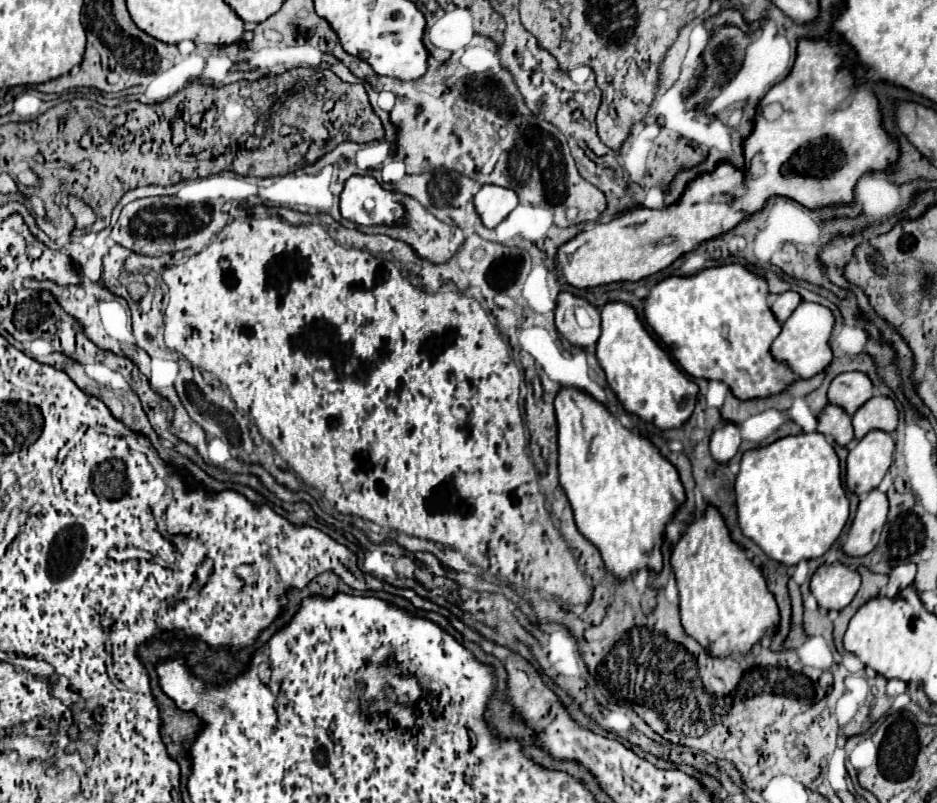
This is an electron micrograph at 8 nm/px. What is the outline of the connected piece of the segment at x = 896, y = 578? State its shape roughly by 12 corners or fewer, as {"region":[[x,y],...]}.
{"region":[[916,564],[896,566],[884,594],[894,598],[914,582]]}

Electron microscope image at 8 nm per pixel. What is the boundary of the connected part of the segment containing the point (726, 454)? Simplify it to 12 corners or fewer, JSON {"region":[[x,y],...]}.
{"region":[[724,424],[710,438],[714,460],[728,462],[740,448],[740,428]]}

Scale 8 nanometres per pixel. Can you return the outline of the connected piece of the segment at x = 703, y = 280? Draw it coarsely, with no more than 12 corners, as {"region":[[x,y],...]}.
{"region":[[722,264],[644,314],[690,376],[738,400],[800,380],[770,354],[766,278]]}

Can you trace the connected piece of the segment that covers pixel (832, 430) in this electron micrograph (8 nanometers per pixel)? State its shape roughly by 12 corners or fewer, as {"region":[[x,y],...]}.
{"region":[[828,404],[818,416],[818,432],[840,446],[854,440],[852,416]]}

